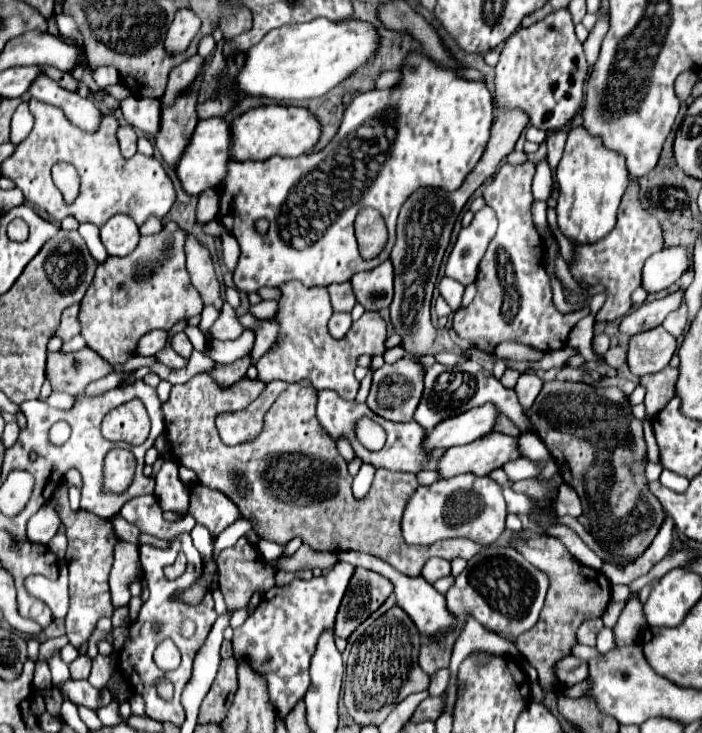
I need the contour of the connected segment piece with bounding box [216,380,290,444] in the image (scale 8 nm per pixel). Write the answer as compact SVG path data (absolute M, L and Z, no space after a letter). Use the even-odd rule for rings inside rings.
M270 382L262 390L262 394L244 410L238 412L222 412L216 418L216 428L224 438L224 444L238 444L248 438L254 438L262 430L262 416L272 406L272 402L290 386L288 382Z

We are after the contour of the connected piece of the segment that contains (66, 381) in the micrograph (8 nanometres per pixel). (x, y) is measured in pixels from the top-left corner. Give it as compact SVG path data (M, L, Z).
M84 346L78 352L48 352L46 378L52 384L52 390L78 396L92 380L100 380L114 372L114 366L104 358L98 358L94 350Z

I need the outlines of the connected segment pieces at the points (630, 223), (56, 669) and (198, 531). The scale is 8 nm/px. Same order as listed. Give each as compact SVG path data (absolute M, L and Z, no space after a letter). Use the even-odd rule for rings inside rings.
M630 182L628 190L622 198L622 204L618 210L618 222L616 222L614 230L606 238L602 238L598 242L598 246L580 246L580 244L572 242L574 260L570 262L570 274L574 276L574 280L576 282L584 280L588 286L594 286L600 282L600 276L602 276L602 284L606 290L606 302L594 314L596 322L618 320L630 312L630 308L632 308L630 294L640 286L642 266L652 254L660 252L662 248L664 248L664 240L662 240L660 222L654 218L654 214L650 214L642 206L638 184Z
M56 652L56 654L52 656L52 660L50 660L50 670L52 670L52 676L54 676L52 688L58 688L62 682L68 682L68 678L70 678L68 664L64 664L64 662L60 660L60 654L58 654L58 652Z
M196 524L196 526L192 528L190 536L192 536L192 540L194 540L196 550L202 554L202 560L204 560L204 562L212 560L212 536L210 536L210 532L208 532L204 526Z

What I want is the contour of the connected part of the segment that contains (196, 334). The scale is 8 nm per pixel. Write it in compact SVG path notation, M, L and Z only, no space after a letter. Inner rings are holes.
M186 328L184 332L186 332L186 336L190 338L194 350L198 350L198 352L204 354L204 352L206 352L206 338L204 338L204 334L202 334L198 328Z

